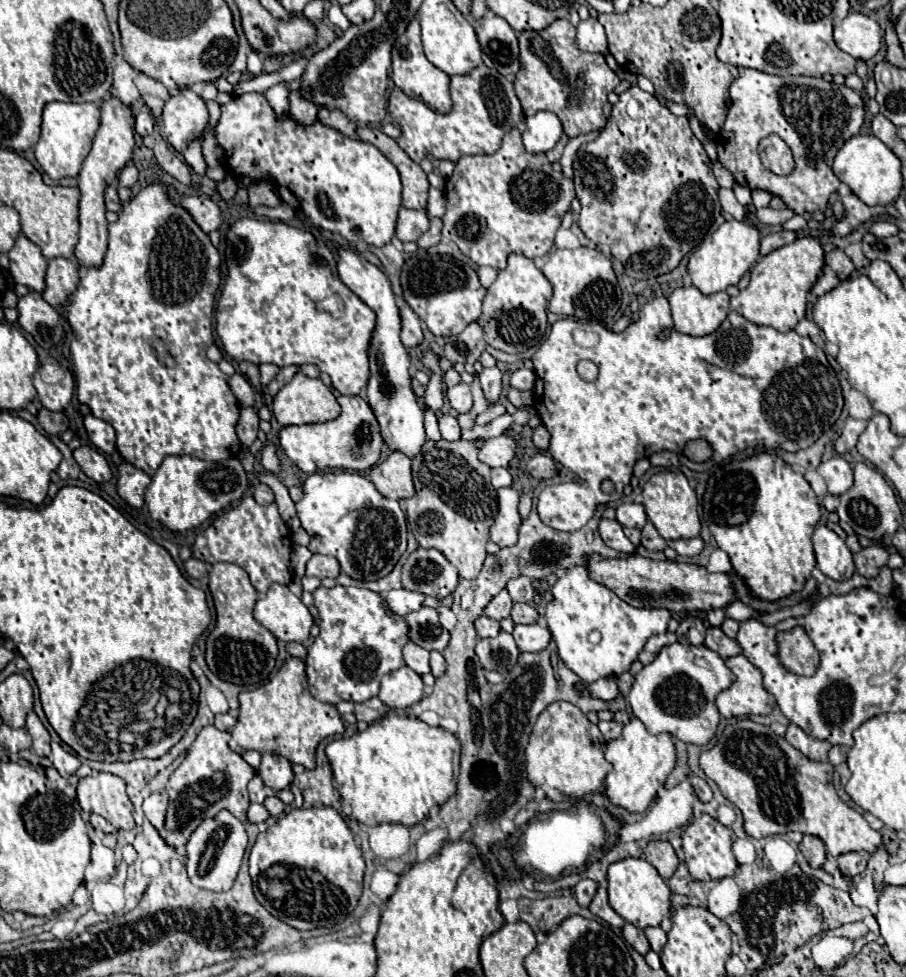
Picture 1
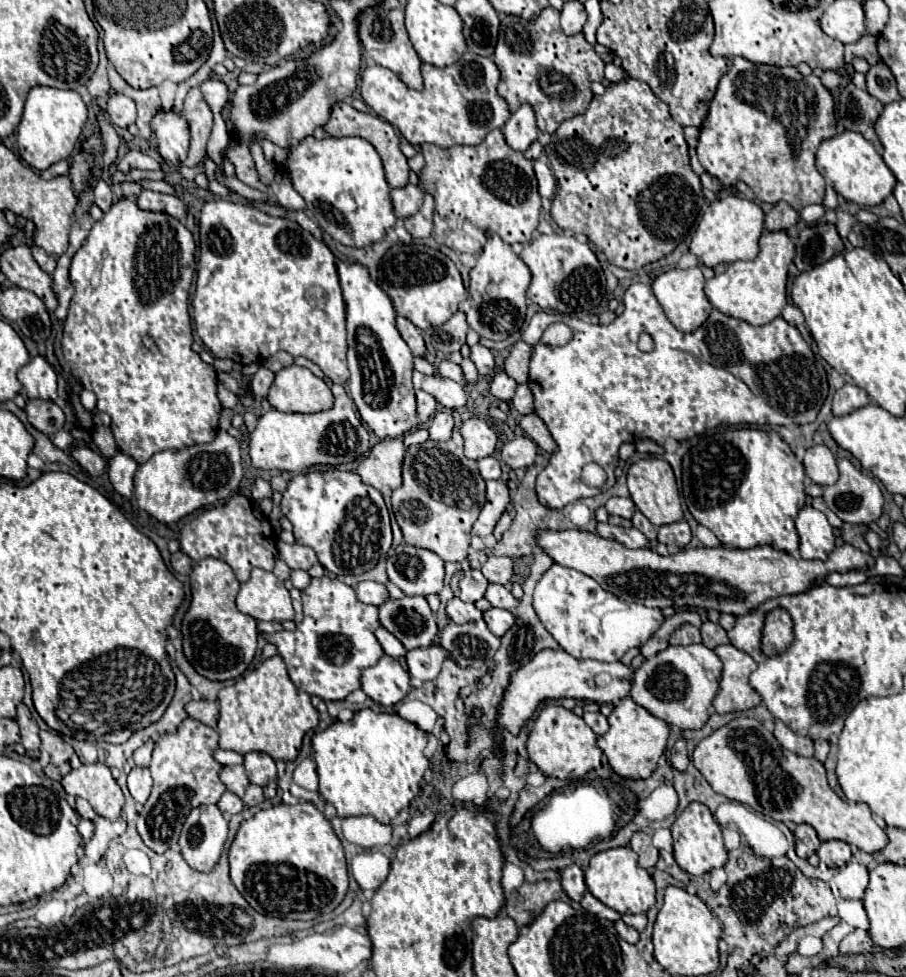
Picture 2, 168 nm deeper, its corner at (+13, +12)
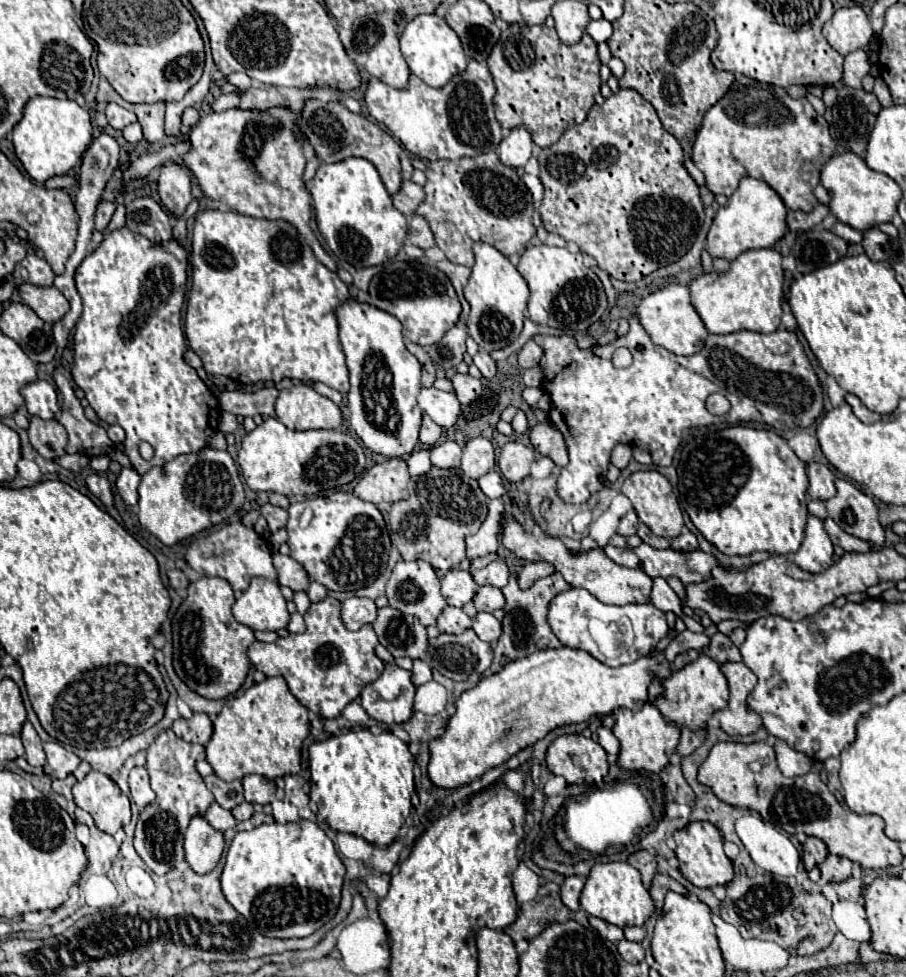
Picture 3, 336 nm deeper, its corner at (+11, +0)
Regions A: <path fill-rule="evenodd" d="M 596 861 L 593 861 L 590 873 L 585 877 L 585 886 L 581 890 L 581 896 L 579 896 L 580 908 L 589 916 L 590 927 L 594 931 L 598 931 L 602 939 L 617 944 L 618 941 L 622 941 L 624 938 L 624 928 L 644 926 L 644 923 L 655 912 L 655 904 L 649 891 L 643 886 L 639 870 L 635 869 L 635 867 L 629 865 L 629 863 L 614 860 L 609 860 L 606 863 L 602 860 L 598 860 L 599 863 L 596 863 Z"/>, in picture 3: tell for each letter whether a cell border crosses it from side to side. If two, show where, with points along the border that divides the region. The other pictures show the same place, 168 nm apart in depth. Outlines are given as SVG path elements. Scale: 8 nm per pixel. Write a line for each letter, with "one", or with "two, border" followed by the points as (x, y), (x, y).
A: two, border (589, 916), (604, 919), (623, 930)

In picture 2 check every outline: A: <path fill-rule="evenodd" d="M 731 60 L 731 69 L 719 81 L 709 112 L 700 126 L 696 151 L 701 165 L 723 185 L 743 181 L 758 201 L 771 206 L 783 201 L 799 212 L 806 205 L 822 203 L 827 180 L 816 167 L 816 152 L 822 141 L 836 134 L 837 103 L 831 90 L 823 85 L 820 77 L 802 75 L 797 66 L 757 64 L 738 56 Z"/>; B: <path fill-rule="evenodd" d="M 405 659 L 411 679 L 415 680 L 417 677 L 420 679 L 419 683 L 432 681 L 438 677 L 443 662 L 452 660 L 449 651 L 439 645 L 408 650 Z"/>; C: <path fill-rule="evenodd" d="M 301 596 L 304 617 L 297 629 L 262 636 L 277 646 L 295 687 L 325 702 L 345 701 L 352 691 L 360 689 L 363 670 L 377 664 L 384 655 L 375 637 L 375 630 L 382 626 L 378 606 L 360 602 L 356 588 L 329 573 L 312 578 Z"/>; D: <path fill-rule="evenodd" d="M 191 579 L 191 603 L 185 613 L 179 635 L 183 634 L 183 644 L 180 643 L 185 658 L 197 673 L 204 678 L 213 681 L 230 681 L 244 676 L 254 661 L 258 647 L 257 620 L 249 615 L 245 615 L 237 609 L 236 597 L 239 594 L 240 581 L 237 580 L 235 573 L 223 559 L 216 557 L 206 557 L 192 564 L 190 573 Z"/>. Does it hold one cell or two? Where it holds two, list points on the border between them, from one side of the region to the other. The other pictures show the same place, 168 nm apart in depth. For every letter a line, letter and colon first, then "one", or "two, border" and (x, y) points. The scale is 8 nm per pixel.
A: one
B: one
C: one
D: one

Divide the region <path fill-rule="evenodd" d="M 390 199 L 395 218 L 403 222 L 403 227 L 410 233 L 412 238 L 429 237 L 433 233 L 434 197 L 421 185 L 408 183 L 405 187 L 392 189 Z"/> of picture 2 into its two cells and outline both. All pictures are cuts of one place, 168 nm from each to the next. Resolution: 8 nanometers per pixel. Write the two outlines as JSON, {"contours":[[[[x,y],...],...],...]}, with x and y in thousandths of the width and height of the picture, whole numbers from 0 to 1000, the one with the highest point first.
{"contours":[[[[450,187],[447,191],[433,193],[430,204],[436,223],[446,226],[462,217],[462,213],[467,210],[468,195],[465,189]]],[[[467,191],[466,195],[468,195],[468,205],[462,217],[444,226],[445,232],[458,245],[474,243],[478,238],[479,202]]]]}

